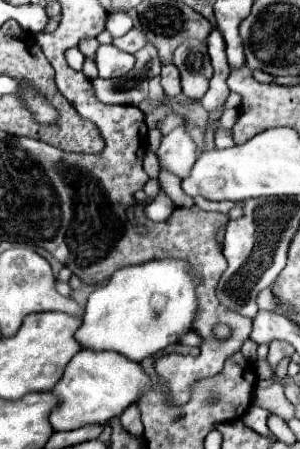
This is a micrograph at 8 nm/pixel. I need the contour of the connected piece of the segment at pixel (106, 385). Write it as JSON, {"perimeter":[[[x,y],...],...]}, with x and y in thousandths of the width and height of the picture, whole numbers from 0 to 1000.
{"perimeter":[[[263,782],[217,817],[203,849],[177,862],[190,884],[190,906],[163,924],[177,960],[237,960],[297,942],[363,942],[377,929],[403,924],[417,906],[470,884],[470,871],[497,862],[503,849],[463,817],[397,786],[370,782]]]}

